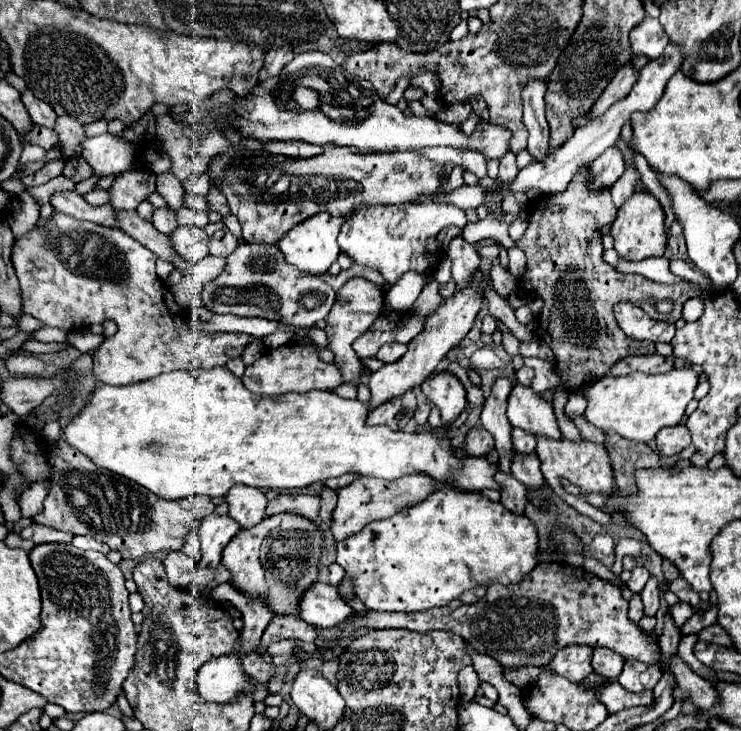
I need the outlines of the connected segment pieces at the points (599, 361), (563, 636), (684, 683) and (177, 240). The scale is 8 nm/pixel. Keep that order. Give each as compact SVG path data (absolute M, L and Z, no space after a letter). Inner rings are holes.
M586 166L578 176L568 184L566 192L558 192L554 196L540 196L530 204L528 210L528 228L520 240L516 240L516 246L526 254L528 264L524 274L518 280L520 290L526 294L534 294L542 298L542 310L538 312L536 320L536 336L540 336L554 352L554 368L558 378L562 380L562 388L566 392L578 392L580 388L596 382L598 378L606 376L616 362L620 362L626 356L634 354L654 354L654 344L652 342L640 342L622 332L614 320L614 306L618 302L630 302L634 306L640 306L646 314L652 318L680 318L682 304L684 300L698 296L696 284L692 286L666 286L652 282L644 278L642 274L622 274L614 266L606 264L602 254L602 226L610 224L616 220L618 208L614 206L610 198L610 188L606 192L590 192L590 166ZM660 300L670 300L672 302L672 312L670 314L658 314L656 304Z
M556 562L550 564L538 564L536 570L532 572L534 578L528 578L516 586L502 586L502 584L490 584L486 596L470 606L460 606L458 610L450 612L448 608L432 608L426 612L412 612L412 614L398 614L398 612L368 612L364 618L356 618L354 622L348 622L346 626L334 626L334 628L322 628L320 636L326 640L338 640L340 636L350 636L358 628L408 628L416 632L430 632L430 630L450 630L464 640L468 640L478 652L488 654L496 662L500 662L504 668L518 668L518 666L546 666L554 658L554 654L568 646L568 644L592 644L592 646L604 646L610 648L624 658L634 658L642 660L644 664L660 664L664 666L662 660L662 650L658 646L658 636L644 632L636 622L628 618L628 602L622 598L622 592L616 584L608 580L600 580L594 574L586 572L584 568L574 568L570 566L570 578L564 574L558 574L560 570L556 568Z
M680 656L670 658L670 672L676 682L672 692L674 700L682 700L682 702L688 700L702 712L708 712L710 708L714 708L714 704L718 704L716 686L700 678L696 672L692 672L692 668Z
M178 226L172 234L170 234L174 248L178 250L178 254L186 260L186 262L200 262L202 258L208 256L208 236L204 232L204 228L196 228L196 226Z

